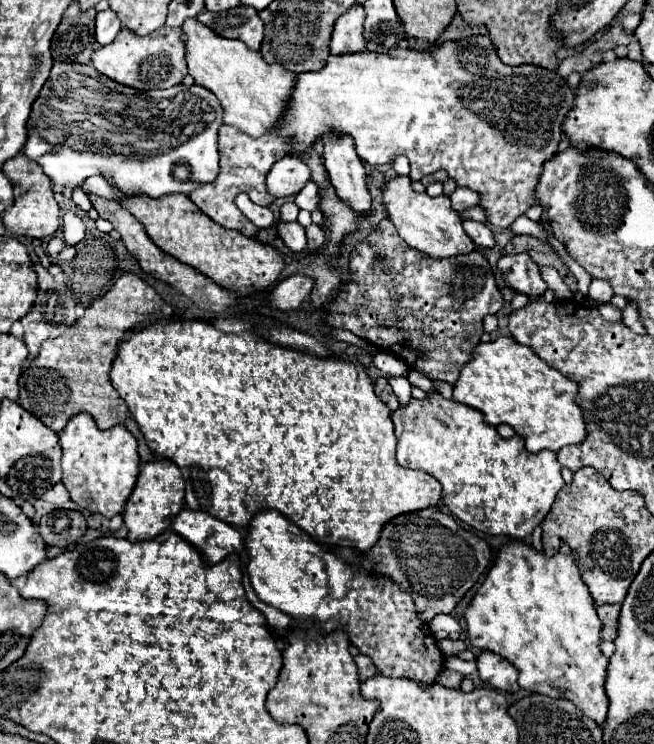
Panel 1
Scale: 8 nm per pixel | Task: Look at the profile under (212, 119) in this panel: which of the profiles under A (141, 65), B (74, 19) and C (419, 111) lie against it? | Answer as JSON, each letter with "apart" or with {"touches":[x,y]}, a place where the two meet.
{"A":{"touches":[127,85]},"B":{"touches":[72,62]},"C":{"touches":[219,162]}}

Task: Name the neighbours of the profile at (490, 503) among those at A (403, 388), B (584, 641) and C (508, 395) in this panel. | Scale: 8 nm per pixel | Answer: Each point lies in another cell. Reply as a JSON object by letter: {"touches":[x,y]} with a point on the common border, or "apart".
{"A":{"touches":[407,403]},"B":{"touches":[519,539]},"C":{"touches":[476,411]}}

